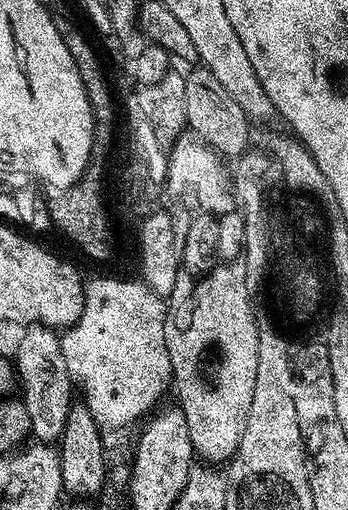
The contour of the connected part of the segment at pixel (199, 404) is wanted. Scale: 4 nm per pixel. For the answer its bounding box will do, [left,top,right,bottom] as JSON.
[165,263,258,466]

